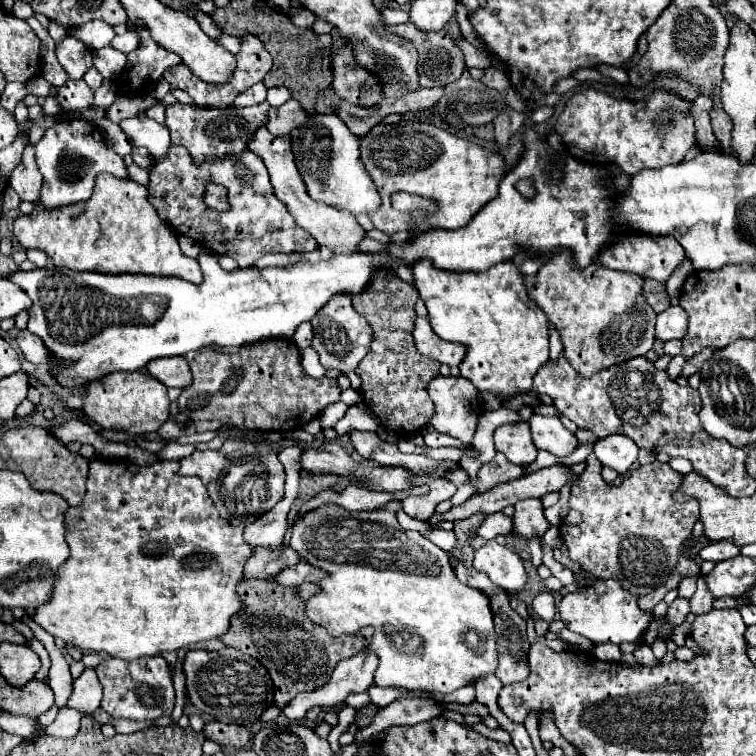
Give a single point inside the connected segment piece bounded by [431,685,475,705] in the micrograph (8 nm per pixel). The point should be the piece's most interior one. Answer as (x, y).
(465, 695)

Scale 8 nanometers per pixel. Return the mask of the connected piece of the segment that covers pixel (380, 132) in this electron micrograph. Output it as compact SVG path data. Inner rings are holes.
M405 121L399 123L379 123L365 137L361 137L361 159L365 169L373 177L377 191L383 199L375 213L369 213L375 229L393 235L397 231L441 227L441 229L461 229L465 227L491 199L499 193L499 183L505 169L505 157L489 151L467 137L449 133L427 121ZM405 191L421 197L431 197L439 201L439 211L423 221L421 215L405 215L391 207L391 193Z

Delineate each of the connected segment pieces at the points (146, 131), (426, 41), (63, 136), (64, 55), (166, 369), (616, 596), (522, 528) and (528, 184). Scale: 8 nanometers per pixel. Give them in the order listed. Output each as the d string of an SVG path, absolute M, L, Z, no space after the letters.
M139 113L137 117L122 121L120 126L137 147L147 147L155 159L167 157L171 141L169 141L169 129L165 125L147 119L143 113Z
M393 25L393 33L407 37L419 51L419 75L423 87L447 85L459 79L465 71L465 61L461 49L455 45L447 31L421 33L415 25Z
M83 119L61 121L49 127L43 139L35 145L35 159L43 175L43 187L39 195L39 205L43 209L57 209L63 205L87 201L101 171L113 171L115 177L129 179L127 165L111 147L107 147L99 127Z
M67 35L65 39L61 39L55 47L55 55L61 63L61 67L69 73L69 77L73 79L81 79L83 73L91 67L91 57L89 57L89 49L85 47L85 43L81 43L79 39Z
M161 357L159 361L149 361L147 369L165 387L187 387L193 381L185 357Z
M607 579L607 581L597 581L595 585L577 591L577 593L567 593L561 603L559 603L559 617L567 623L567 627L573 633L579 633L593 643L645 643L645 633L653 621L653 611L643 611L639 609L639 597L633 593L627 593L619 585L619 581Z
M541 499L519 501L519 505L515 505L513 527L519 535L527 539L531 539L533 535L541 537L551 527L551 523L545 519L545 509Z
M523 179L523 181L517 181L515 183L515 187L517 187L517 191L525 197L525 199L531 199L535 193L537 193L537 189L535 189L535 183L531 181L531 179Z

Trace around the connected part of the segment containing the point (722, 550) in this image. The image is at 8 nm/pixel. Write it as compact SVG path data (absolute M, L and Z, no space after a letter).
M711 541L699 553L699 557L703 561L715 561L715 563L725 561L725 559L731 559L735 555L739 555L739 547L733 541Z

